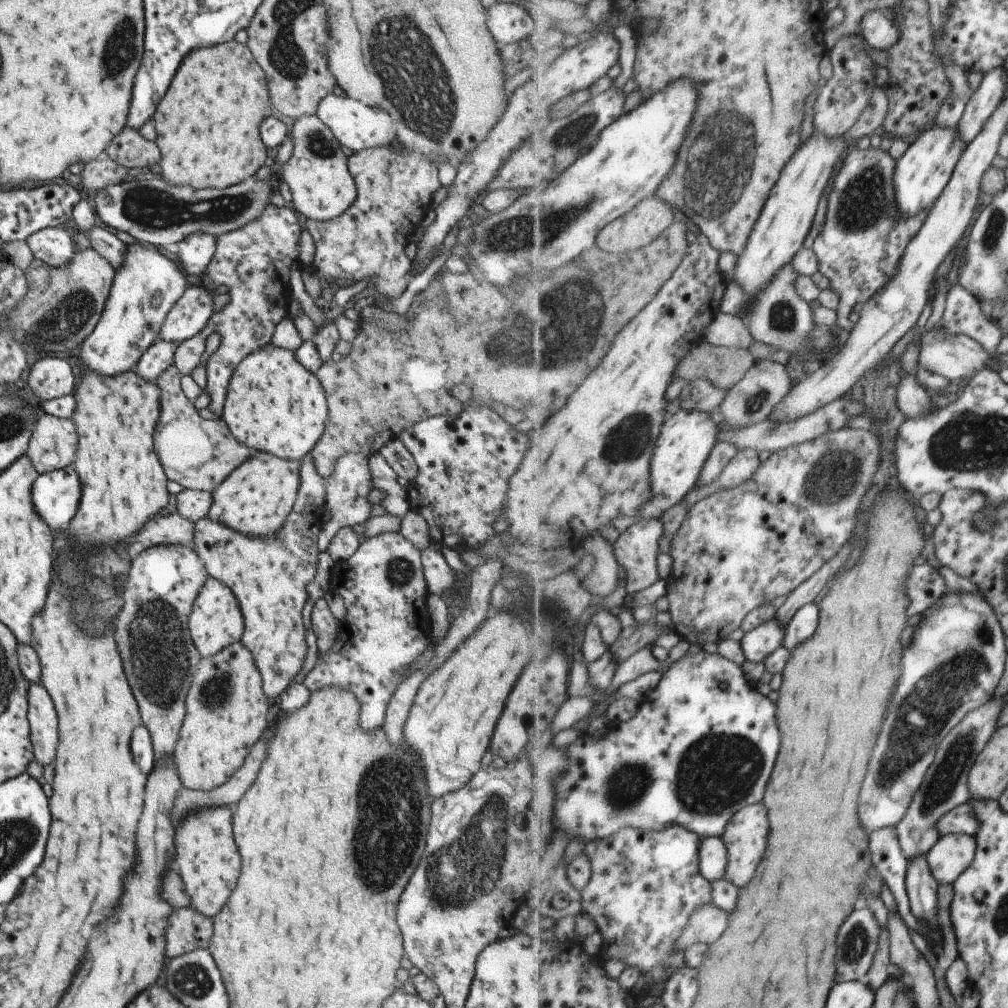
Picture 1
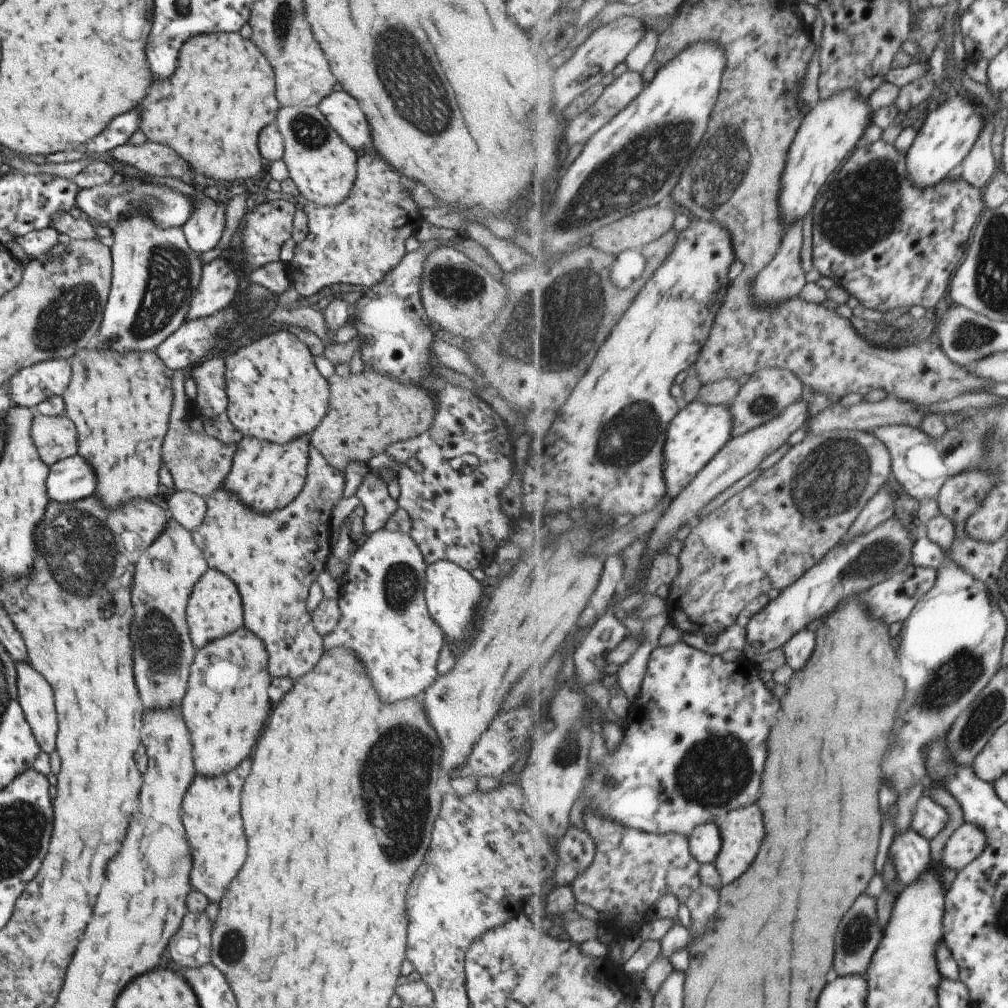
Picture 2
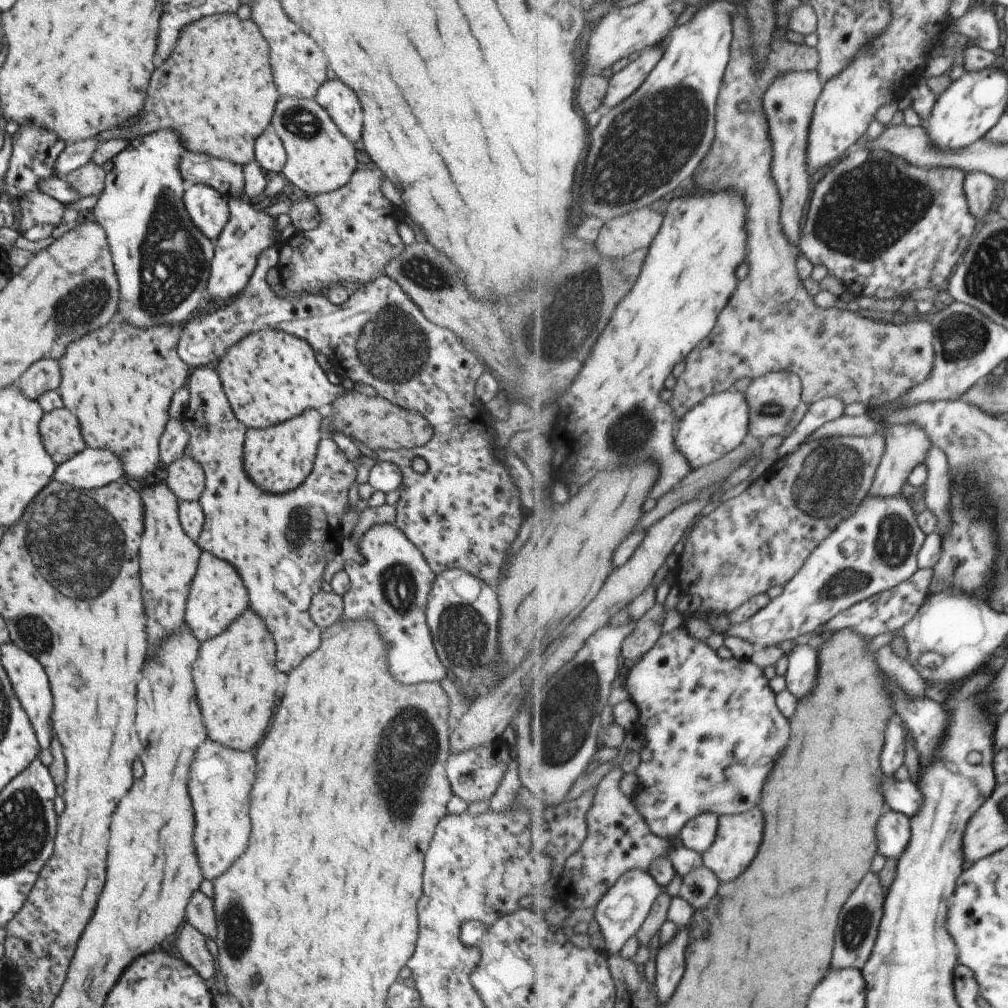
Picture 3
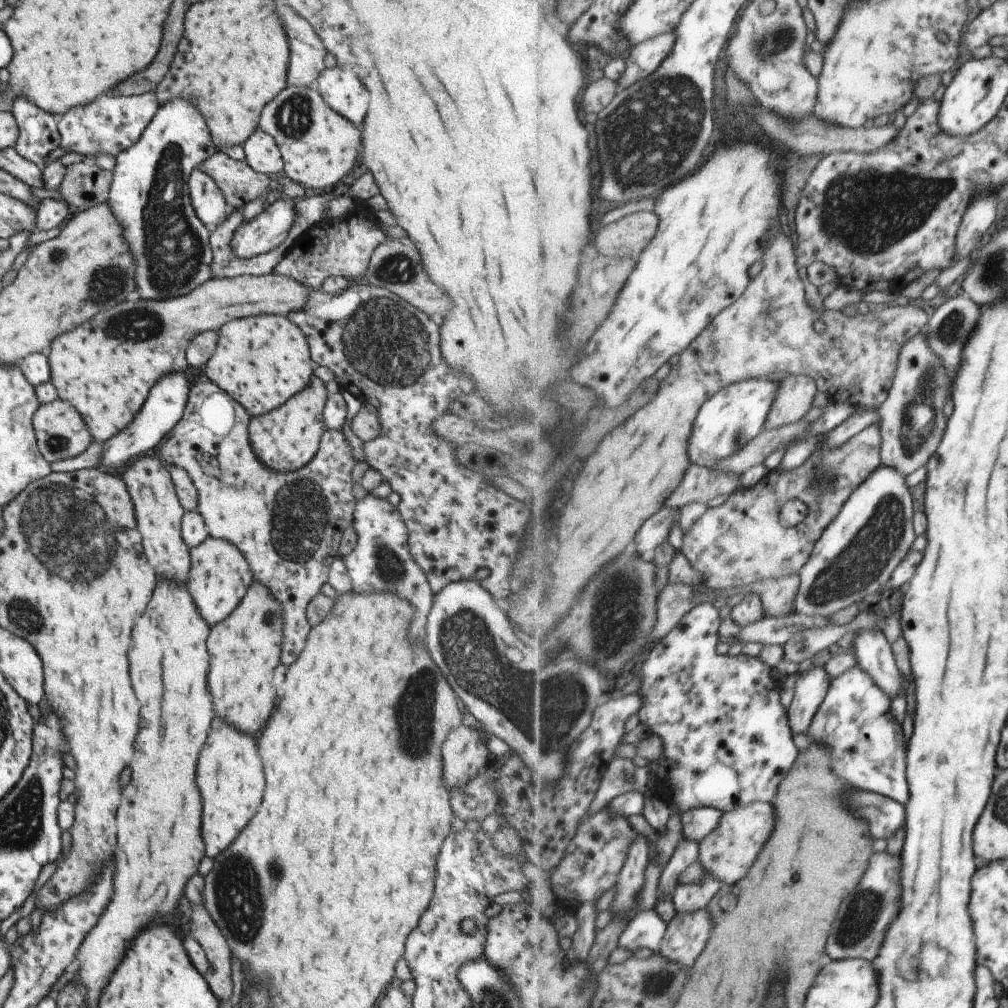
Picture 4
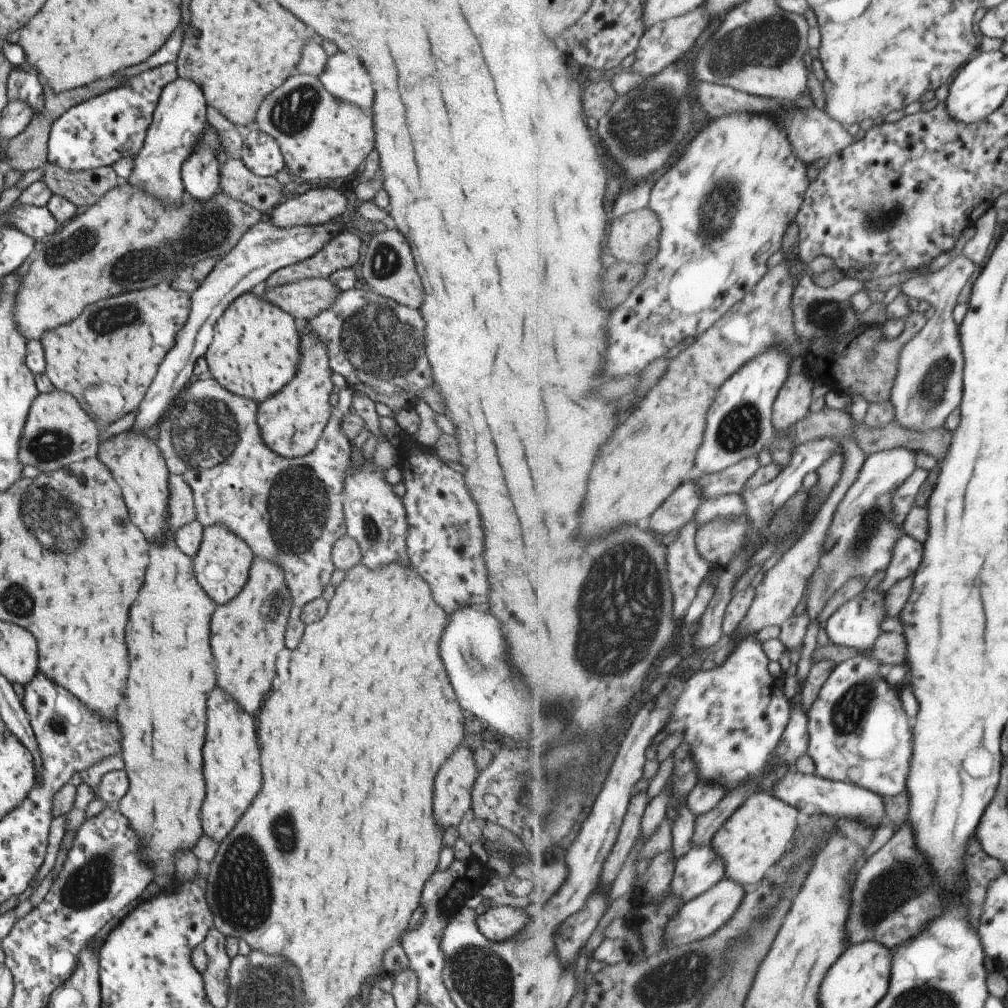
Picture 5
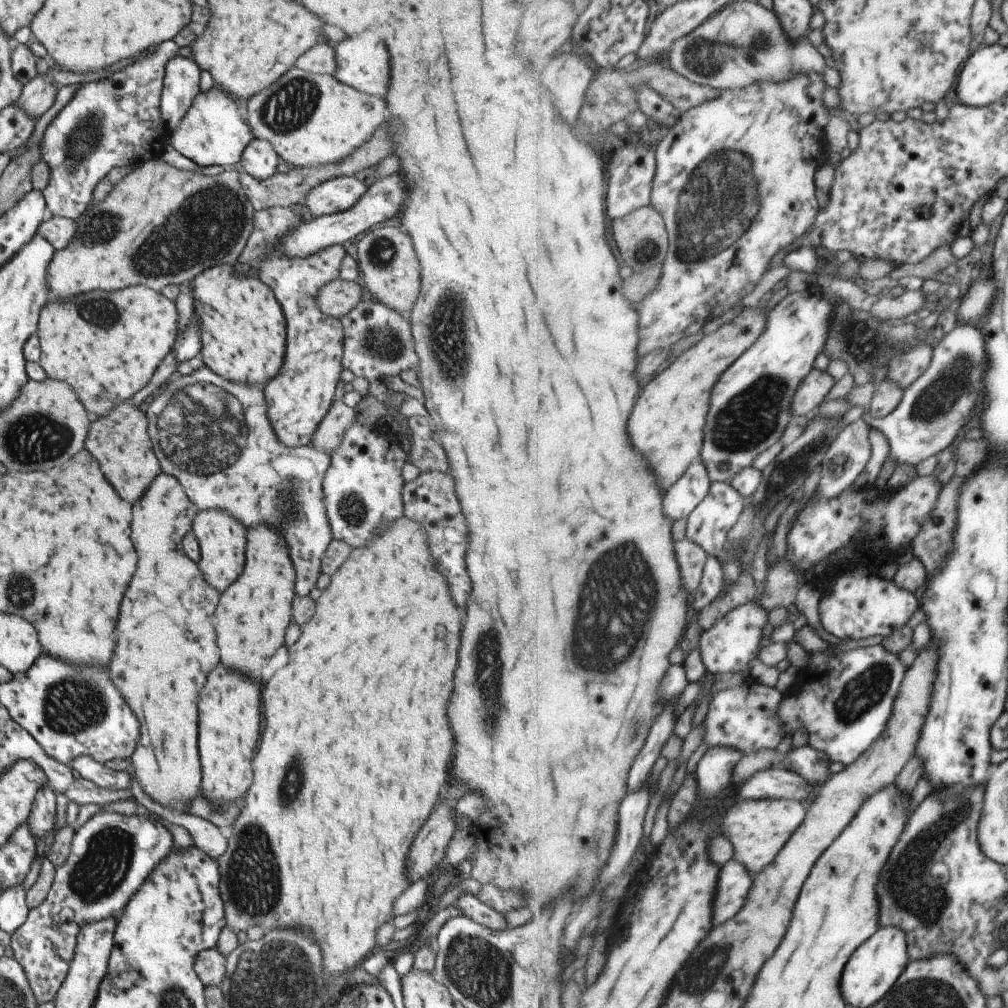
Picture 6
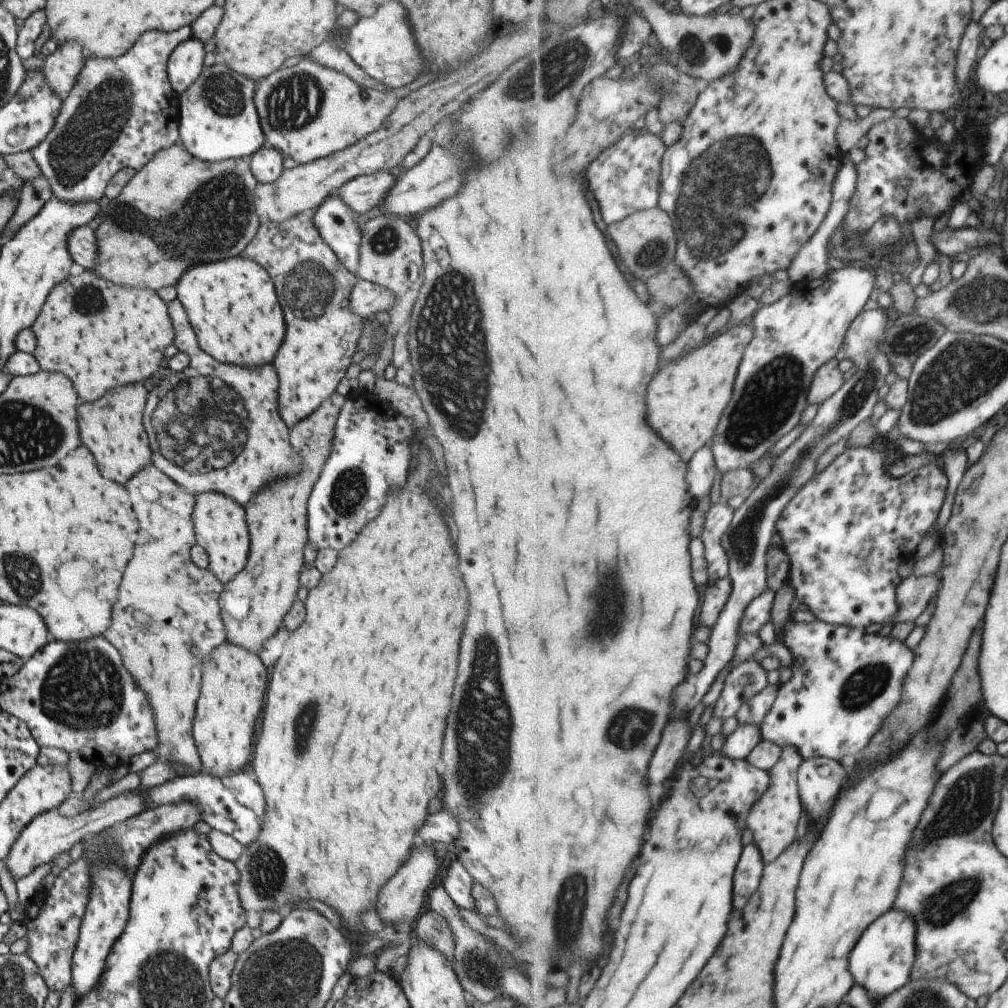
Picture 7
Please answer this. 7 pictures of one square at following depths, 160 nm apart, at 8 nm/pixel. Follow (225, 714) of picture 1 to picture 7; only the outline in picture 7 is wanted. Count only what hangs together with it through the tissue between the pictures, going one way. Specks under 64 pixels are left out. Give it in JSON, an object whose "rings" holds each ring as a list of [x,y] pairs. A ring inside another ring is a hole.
{"rings":[[[333,392],[308,417],[288,429],[288,440],[296,458],[300,460],[299,470],[292,477],[269,481],[268,485],[253,494],[252,500],[244,506],[248,530],[247,558],[243,568],[227,584],[223,584],[223,592],[219,596],[221,620],[225,626],[227,640],[237,646],[258,652],[273,631],[281,628],[281,618],[296,599],[296,590],[300,586],[297,577],[302,565],[303,549],[308,542],[306,500],[325,464],[325,459],[329,456],[334,424],[344,399],[345,396]]]}

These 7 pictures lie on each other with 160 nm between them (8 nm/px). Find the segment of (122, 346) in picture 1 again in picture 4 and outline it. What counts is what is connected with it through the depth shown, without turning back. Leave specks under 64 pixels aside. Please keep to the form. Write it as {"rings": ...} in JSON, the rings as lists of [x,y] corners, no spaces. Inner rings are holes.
{"rings":[[[175,97],[171,101],[161,103],[137,142],[115,157],[115,166],[111,171],[112,181],[105,204],[109,205],[110,212],[121,225],[124,239],[134,256],[134,281],[137,284],[138,298],[161,300],[179,296],[210,278],[210,230],[197,218],[190,205],[187,177],[193,167],[215,152],[218,151],[210,141],[206,122],[198,108],[184,98]]]}

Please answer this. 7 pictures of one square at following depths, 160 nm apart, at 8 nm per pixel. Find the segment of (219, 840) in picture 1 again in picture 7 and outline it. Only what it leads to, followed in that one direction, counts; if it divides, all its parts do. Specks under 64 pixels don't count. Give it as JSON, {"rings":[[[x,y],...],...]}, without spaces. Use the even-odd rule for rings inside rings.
{"rings":[[[223,642],[209,654],[209,660],[203,664],[201,674],[200,693],[196,700],[197,714],[193,722],[193,738],[197,747],[200,767],[212,777],[226,777],[237,770],[248,767],[251,758],[251,740],[253,740],[253,728],[257,714],[263,704],[263,694],[266,692],[267,674],[265,665],[261,662],[258,653],[253,654],[249,650],[241,650],[239,646],[229,646],[229,642]]]}

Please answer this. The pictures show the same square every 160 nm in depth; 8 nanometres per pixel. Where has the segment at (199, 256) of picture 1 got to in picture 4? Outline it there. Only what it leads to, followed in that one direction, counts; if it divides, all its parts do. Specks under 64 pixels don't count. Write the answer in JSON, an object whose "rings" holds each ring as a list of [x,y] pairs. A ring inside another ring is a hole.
{"rings":[[[197,165],[187,177],[187,194],[197,218],[209,228],[225,220],[229,208],[215,181]]]}

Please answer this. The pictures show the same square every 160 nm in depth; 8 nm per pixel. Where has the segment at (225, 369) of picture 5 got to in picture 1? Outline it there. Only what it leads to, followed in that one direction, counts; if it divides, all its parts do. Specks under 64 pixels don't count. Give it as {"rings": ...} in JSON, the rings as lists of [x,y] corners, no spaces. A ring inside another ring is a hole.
{"rings":[[[269,342],[266,345],[263,345],[259,350],[246,354],[237,363],[237,366],[233,369],[232,375],[228,380],[226,399],[224,400],[221,418],[225,421],[226,427],[233,435],[233,438],[235,438],[235,440],[240,442],[242,445],[248,446],[254,451],[263,451],[274,454],[275,456],[278,456],[282,459],[299,461],[303,458],[304,454],[310,452],[310,450],[314,447],[314,444],[318,441],[318,438],[321,436],[325,426],[325,421],[328,417],[328,412],[321,383],[313,373],[303,368],[303,366],[295,359],[293,352],[294,351],[292,350],[274,346],[271,342]]]}

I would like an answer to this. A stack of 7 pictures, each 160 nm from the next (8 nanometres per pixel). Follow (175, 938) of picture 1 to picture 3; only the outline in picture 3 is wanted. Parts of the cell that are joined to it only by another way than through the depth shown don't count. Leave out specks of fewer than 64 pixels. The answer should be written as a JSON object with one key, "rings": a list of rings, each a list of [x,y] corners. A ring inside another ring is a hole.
{"rings":[[[186,922],[179,927],[175,946],[186,964],[191,966],[203,980],[210,982],[215,964],[207,951],[206,938]]]}

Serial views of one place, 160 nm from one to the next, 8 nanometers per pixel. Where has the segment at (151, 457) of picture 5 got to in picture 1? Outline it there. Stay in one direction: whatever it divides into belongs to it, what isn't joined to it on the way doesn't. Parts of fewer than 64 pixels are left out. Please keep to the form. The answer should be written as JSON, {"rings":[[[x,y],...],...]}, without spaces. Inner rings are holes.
{"rings":[[[182,544],[146,548],[130,560],[126,572],[123,604],[115,622],[115,642],[159,763],[172,758],[184,717],[184,698],[201,657],[192,642],[187,621],[205,578],[207,572],[195,551]]]}

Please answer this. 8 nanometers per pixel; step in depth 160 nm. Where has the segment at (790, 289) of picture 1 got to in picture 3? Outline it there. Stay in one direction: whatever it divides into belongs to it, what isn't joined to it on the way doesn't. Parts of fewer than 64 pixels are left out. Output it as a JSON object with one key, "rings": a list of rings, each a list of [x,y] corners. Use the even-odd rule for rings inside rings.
{"rings":[[[791,71],[777,76],[764,94],[764,110],[774,146],[772,171],[782,196],[781,224],[784,226],[784,233],[796,245],[800,242],[806,216],[805,206],[811,196],[808,167],[810,126],[823,90],[824,82],[818,71]]]}

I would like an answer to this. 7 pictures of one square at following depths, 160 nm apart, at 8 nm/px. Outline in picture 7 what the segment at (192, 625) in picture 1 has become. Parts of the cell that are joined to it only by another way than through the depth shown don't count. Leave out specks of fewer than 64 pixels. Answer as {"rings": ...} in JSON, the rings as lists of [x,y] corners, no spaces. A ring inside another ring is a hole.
{"rings":[[[197,493],[190,516],[195,542],[206,552],[208,571],[221,583],[231,580],[245,564],[248,530],[244,508],[221,493]]]}

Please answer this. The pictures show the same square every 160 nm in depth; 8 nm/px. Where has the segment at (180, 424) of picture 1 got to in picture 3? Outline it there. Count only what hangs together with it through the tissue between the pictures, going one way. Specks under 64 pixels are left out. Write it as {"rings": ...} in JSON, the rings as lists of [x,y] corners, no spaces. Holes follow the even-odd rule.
{"rings":[[[182,456],[167,465],[166,472],[166,485],[179,503],[198,500],[204,487],[204,474],[197,463]]]}

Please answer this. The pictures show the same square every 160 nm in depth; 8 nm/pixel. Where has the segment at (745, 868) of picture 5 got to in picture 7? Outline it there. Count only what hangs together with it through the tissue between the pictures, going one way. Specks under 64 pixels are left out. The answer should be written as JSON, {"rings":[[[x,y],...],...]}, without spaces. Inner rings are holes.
{"rings":[[[789,745],[782,752],[779,762],[769,771],[772,775],[772,784],[761,795],[757,804],[753,805],[747,817],[748,828],[753,831],[754,843],[760,848],[766,865],[775,862],[797,838],[801,826],[801,814],[804,806],[800,799],[800,785],[798,772],[805,758],[800,753],[800,748]]]}

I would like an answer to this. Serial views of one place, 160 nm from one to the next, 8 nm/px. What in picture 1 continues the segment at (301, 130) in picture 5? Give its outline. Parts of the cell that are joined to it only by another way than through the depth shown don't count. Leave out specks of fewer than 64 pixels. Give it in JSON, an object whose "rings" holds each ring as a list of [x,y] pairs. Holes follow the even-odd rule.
{"rings":[[[315,115],[296,118],[288,124],[292,151],[282,164],[281,180],[287,183],[295,210],[305,218],[325,222],[345,212],[356,199],[356,186],[347,168],[347,152]]]}

